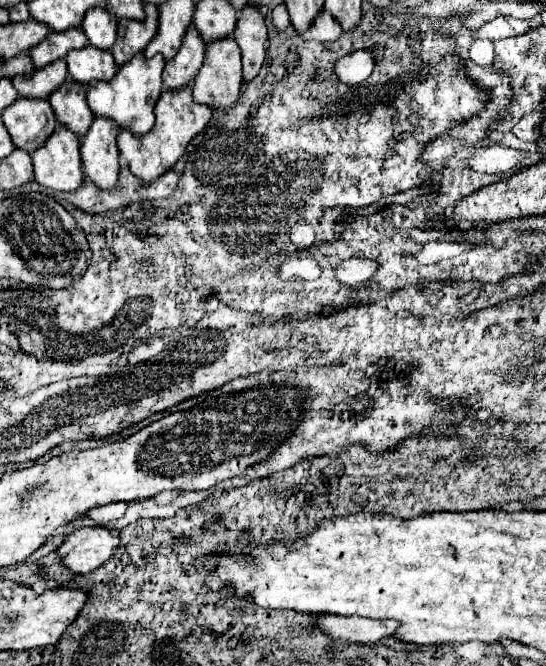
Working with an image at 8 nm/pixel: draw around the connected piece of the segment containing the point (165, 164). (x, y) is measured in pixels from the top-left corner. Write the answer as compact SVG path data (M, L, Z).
M180 88L180 92L164 90L154 108L154 114L156 114L156 124L148 134L138 138L132 136L130 132L118 134L120 154L130 164L130 172L144 182L152 182L162 174L166 174L186 154L186 146L190 144L190 140L196 134L200 134L212 118L212 110L208 106L196 104L192 100L192 88Z

